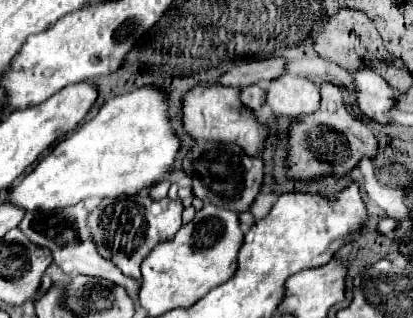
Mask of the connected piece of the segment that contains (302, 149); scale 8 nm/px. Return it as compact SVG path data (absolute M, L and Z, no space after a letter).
M331 82L321 84L321 96L323 104L319 112L313 112L311 116L299 116L297 122L289 128L289 176L311 180L321 174L343 174L349 172L361 156L373 158L377 152L377 138L369 130L369 126L355 120L345 104L343 98L345 90L341 86L335 86Z

